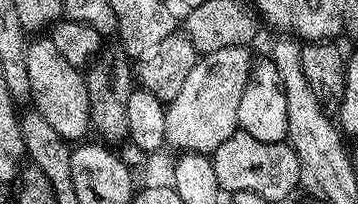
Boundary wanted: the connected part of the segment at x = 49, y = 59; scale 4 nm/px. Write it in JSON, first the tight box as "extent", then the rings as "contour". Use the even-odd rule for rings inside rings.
{"extent":[26,35,91,143],"contour":[[[38,35],[26,46],[26,58],[28,59],[28,79],[30,80],[30,92],[32,94],[33,108],[64,140],[78,143],[87,132],[91,132],[90,104],[88,103],[88,87],[83,70],[77,65],[68,63],[56,43],[48,35]]]}

